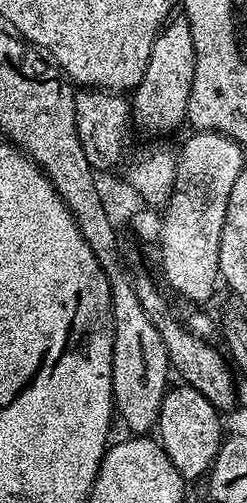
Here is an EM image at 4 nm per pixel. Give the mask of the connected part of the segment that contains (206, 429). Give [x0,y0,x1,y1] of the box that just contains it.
[158,384,222,480]

